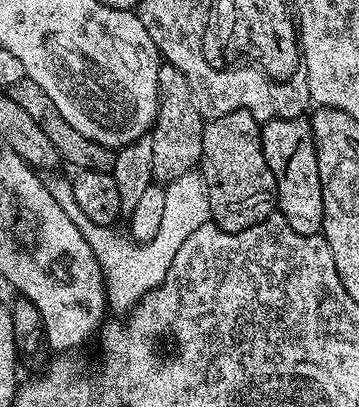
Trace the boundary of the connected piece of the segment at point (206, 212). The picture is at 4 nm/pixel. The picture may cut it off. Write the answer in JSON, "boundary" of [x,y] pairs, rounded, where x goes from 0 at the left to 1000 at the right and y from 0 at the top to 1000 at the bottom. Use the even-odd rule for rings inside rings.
{"boundary":[[[552,418],[504,425],[504,435],[462,452],[460,526],[448,541],[448,563],[437,563],[437,572],[426,572],[426,582],[401,597],[379,597],[351,575],[329,577],[318,555],[259,553],[259,543],[248,543],[248,531],[223,514],[212,491],[170,514],[192,531],[192,543],[226,563],[226,582],[248,592],[248,612],[259,612],[287,663],[287,690],[298,700],[298,752],[312,767],[323,764],[331,779],[351,776],[398,727],[448,703],[471,671],[482,631],[493,631],[493,612],[504,612],[518,587],[588,536],[577,457]]]}

